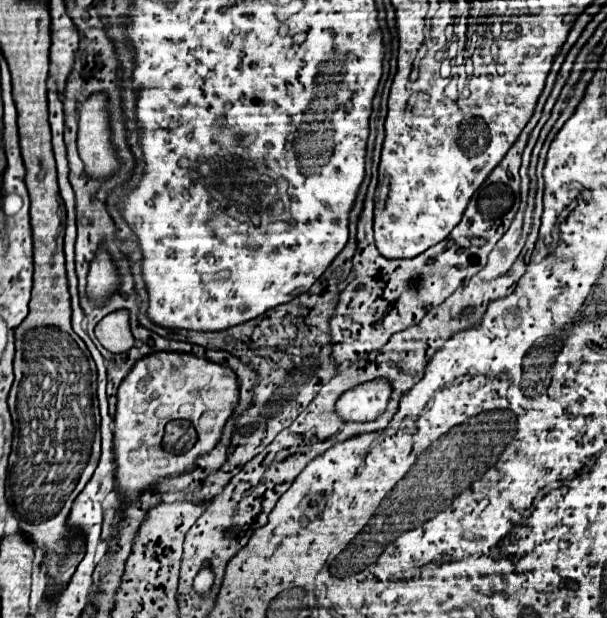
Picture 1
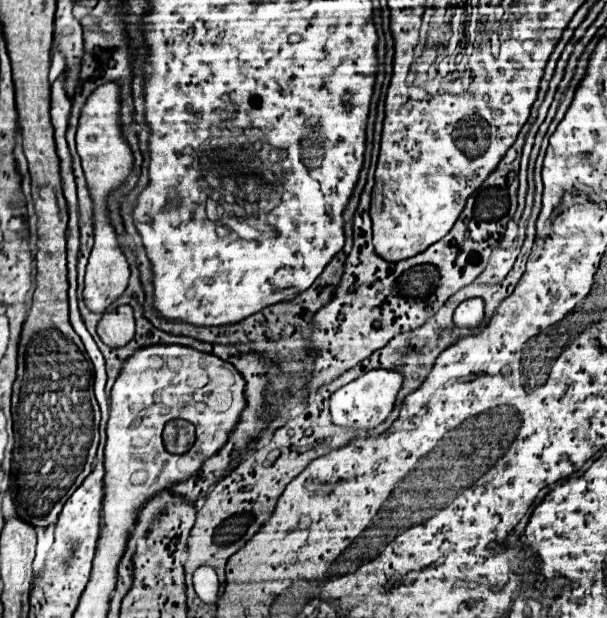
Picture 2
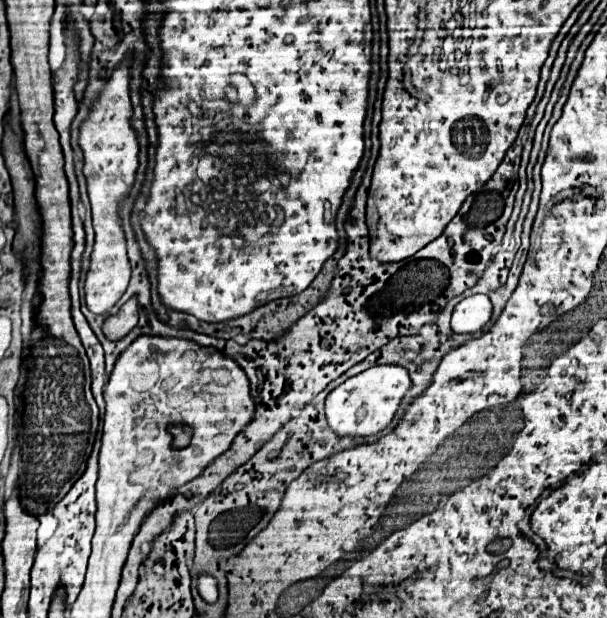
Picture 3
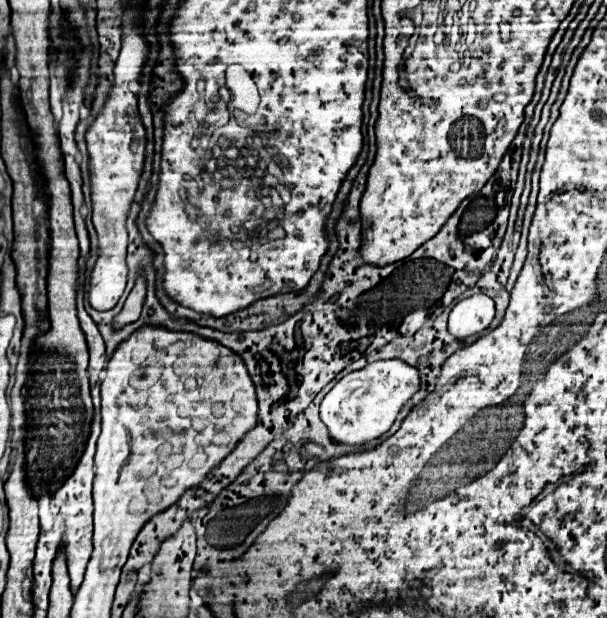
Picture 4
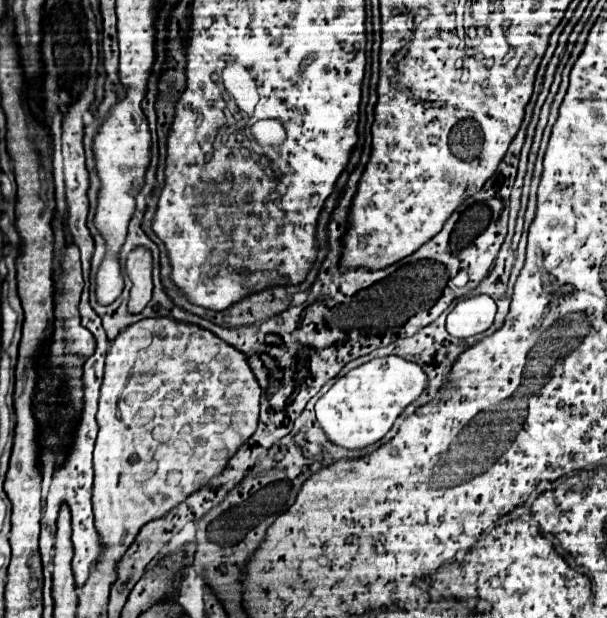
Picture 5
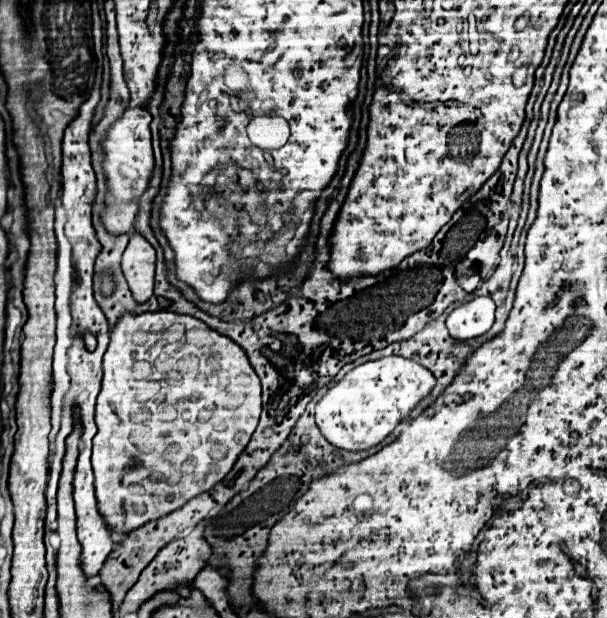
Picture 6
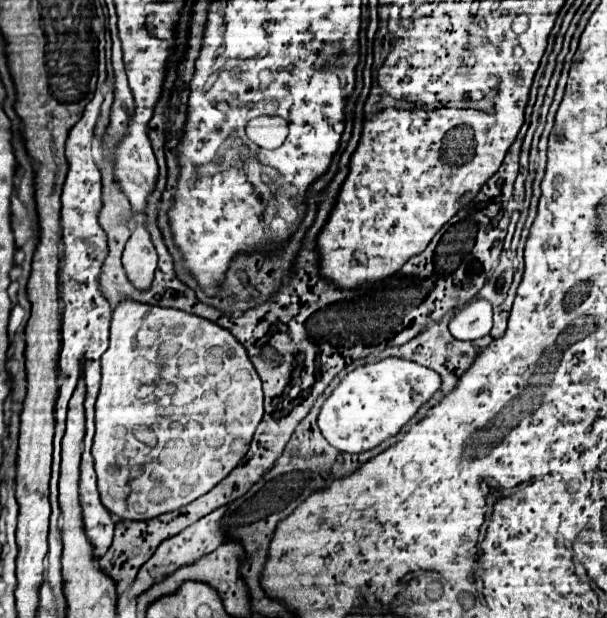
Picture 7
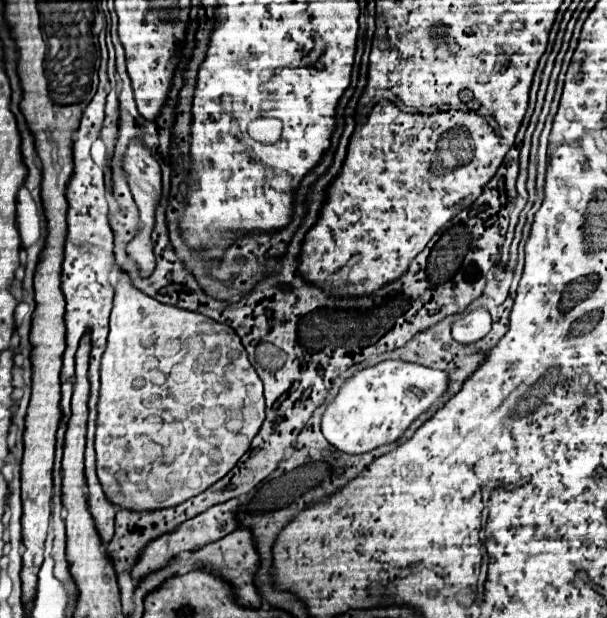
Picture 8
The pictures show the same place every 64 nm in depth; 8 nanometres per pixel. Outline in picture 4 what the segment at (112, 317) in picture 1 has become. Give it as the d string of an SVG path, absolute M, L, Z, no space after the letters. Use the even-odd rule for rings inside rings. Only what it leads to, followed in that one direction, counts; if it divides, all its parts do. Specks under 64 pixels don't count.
M140 276L138 282L136 282L136 286L134 286L134 290L132 290L130 296L126 298L122 312L112 320L112 328L114 328L114 330L120 330L120 328L124 328L126 324L132 324L132 322L138 320L140 310L142 310L142 304L144 304L144 296L146 296L146 282L144 282L144 278Z

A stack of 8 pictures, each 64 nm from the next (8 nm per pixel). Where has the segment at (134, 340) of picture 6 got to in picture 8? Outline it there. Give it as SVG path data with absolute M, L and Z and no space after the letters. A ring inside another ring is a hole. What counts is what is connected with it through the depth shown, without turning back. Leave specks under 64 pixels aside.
M118 272L118 284L114 290L114 308L110 314L110 334L108 334L108 346L102 356L102 370L100 370L100 398L98 398L98 420L96 420L96 472L102 484L102 490L118 508L126 508L130 512L152 512L162 510L170 506L178 506L206 488L210 488L214 482L224 478L236 462L248 452L252 438L260 430L260 424L264 422L264 394L262 394L262 380L258 378L254 366L248 360L248 354L238 338L238 334L226 326L210 320L204 314L186 312L176 306L160 304L158 300L152 300L150 296L144 296L140 290L132 288L128 276L124 272Z

